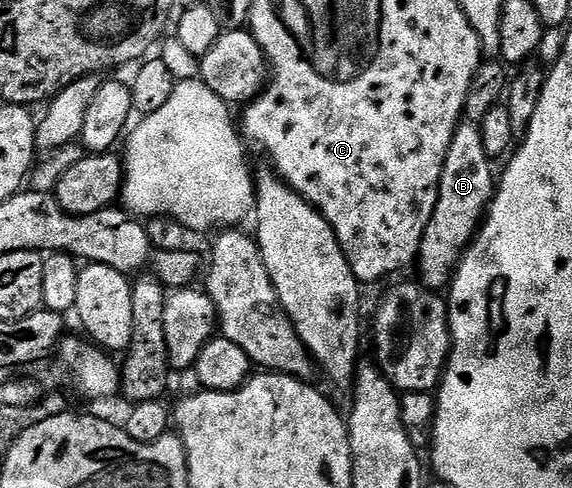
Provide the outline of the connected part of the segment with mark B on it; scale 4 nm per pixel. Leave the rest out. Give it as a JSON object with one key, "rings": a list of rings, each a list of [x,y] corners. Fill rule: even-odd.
{"rings":[[[460,123],[455,129],[453,143],[449,143],[449,155],[445,155],[445,167],[441,171],[439,180],[439,194],[437,195],[437,207],[433,207],[433,215],[425,227],[425,235],[421,239],[417,266],[422,284],[432,291],[439,291],[450,286],[451,279],[455,275],[455,268],[459,265],[464,249],[467,248],[485,210],[491,204],[497,188],[497,173],[491,170],[492,158],[487,156],[485,143],[483,142],[483,130],[475,123]]]}

